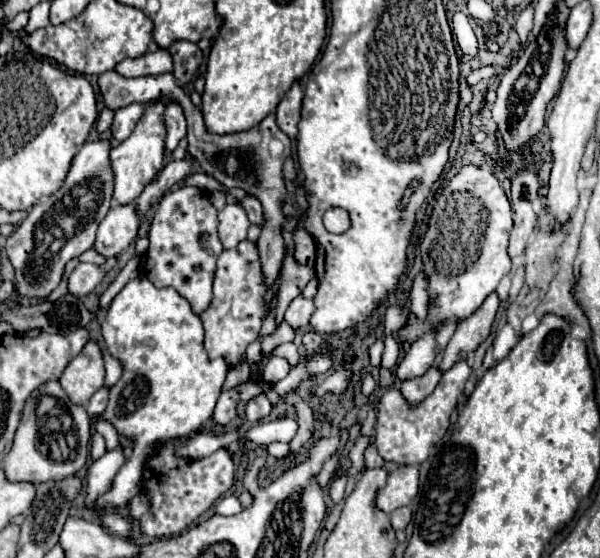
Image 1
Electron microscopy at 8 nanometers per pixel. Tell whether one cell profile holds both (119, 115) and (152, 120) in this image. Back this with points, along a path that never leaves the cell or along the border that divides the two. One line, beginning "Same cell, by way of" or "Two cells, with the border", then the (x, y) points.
Two cells, with the border (114, 143), (124, 142), (124, 140), (130, 137), (130, 134), (136, 129), (140, 118), (144, 115), (146, 106)

